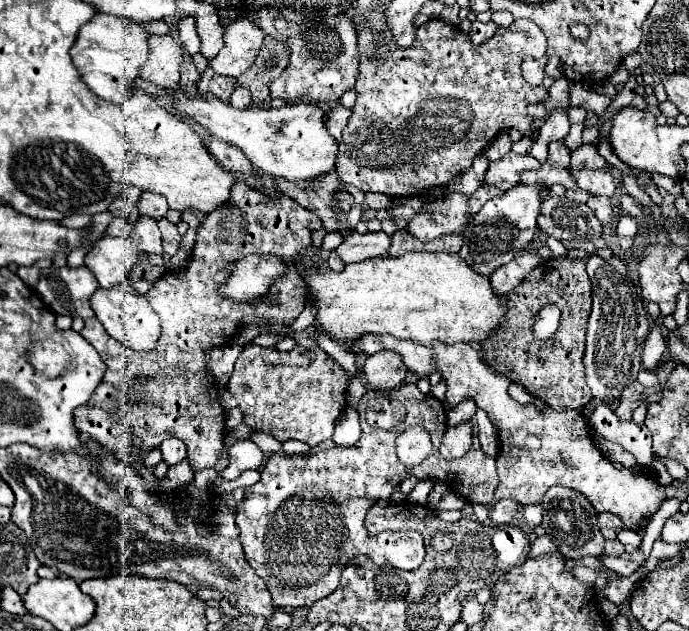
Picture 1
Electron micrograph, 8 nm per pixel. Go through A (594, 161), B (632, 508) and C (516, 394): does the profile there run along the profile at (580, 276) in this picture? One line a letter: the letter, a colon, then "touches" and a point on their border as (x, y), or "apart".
A: apart
B: touches (493, 367)
C: touches (523, 387)

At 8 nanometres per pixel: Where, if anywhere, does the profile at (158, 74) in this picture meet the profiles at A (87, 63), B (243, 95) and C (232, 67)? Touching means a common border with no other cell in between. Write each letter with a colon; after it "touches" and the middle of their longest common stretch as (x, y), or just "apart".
A: touches (147, 52)
B: apart
C: apart

